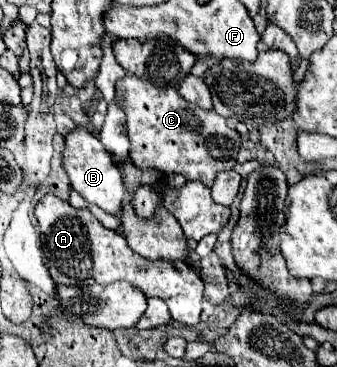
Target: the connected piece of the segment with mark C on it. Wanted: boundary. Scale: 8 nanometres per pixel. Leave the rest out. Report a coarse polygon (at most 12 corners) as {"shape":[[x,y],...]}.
{"shape":[[129,73],[129,155],[137,167],[213,185],[241,137],[175,87]]}

